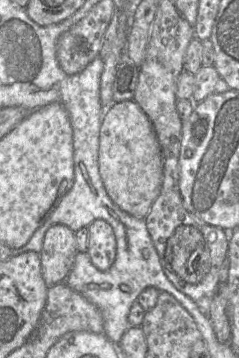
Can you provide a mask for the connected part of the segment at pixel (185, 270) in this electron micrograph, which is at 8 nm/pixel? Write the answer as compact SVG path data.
M190 225L174 230L167 241L165 258L177 276L190 284L199 283L211 267L204 235Z

